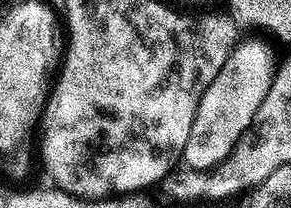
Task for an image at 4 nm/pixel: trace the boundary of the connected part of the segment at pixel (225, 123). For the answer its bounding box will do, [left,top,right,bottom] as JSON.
[181,41,274,172]

